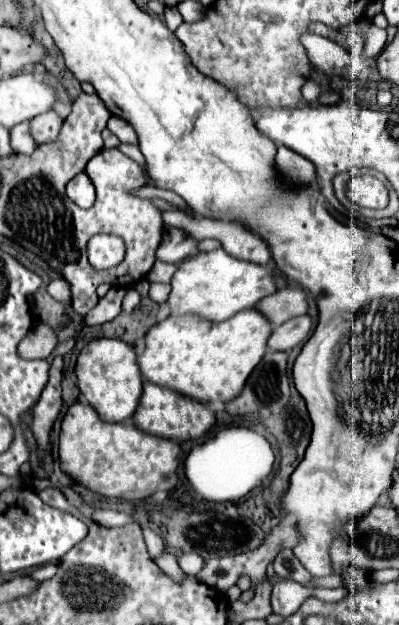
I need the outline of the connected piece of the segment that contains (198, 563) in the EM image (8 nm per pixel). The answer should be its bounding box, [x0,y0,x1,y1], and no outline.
[178,552,204,576]

